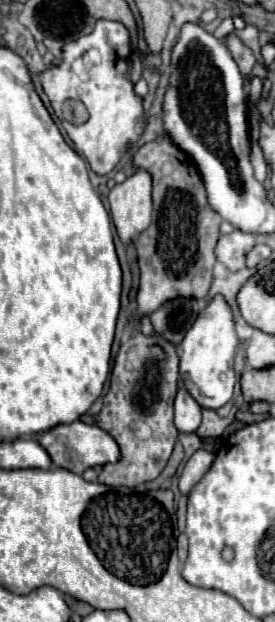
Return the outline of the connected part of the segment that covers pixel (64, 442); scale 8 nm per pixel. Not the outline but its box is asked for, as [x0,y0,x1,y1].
[36,421,120,475]

